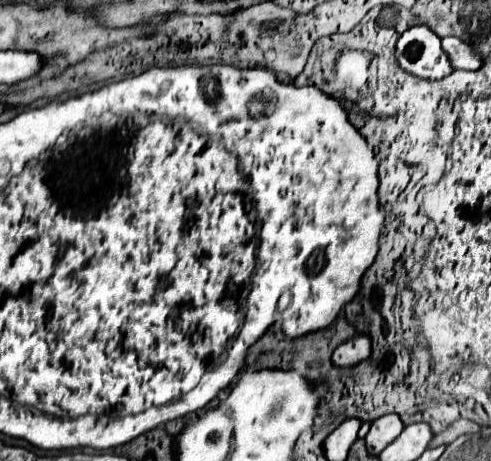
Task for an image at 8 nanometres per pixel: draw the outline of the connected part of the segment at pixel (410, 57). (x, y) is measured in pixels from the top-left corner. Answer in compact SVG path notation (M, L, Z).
M415 25L401 35L397 61L405 71L423 79L443 79L453 71L447 53L441 49L441 39L427 25Z

